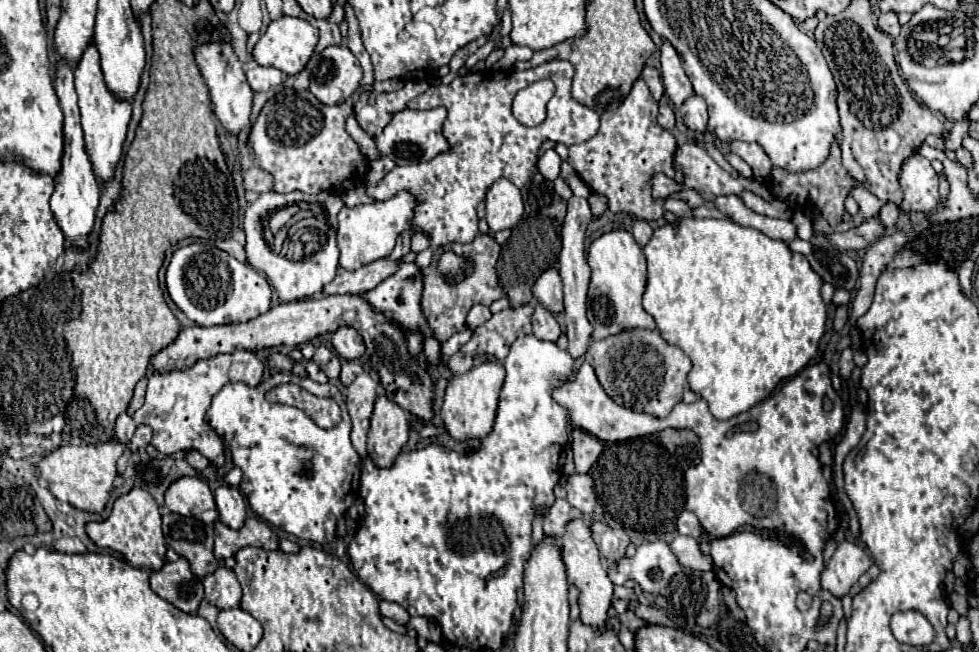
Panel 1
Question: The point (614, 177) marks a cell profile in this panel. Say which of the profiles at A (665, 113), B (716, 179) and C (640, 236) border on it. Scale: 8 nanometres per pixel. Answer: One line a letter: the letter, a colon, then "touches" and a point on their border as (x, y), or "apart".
A: touches (658, 121)
B: touches (678, 167)
C: touches (644, 220)

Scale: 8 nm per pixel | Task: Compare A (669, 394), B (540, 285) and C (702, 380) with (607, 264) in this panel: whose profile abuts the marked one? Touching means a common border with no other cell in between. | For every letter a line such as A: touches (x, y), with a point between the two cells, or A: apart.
A: touches (625, 330)
B: apart
C: touches (645, 290)

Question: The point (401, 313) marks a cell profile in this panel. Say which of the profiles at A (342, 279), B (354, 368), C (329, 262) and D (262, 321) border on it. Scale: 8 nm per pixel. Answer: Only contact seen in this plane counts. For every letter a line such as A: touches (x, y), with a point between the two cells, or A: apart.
A: touches (381, 280)
B: apart
C: apart
D: touches (383, 313)

